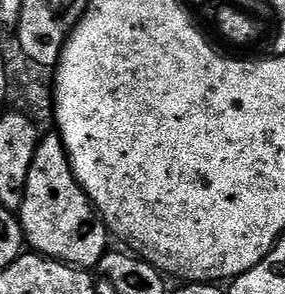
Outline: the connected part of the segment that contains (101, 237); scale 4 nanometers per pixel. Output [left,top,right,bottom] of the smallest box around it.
[18,134,110,270]

